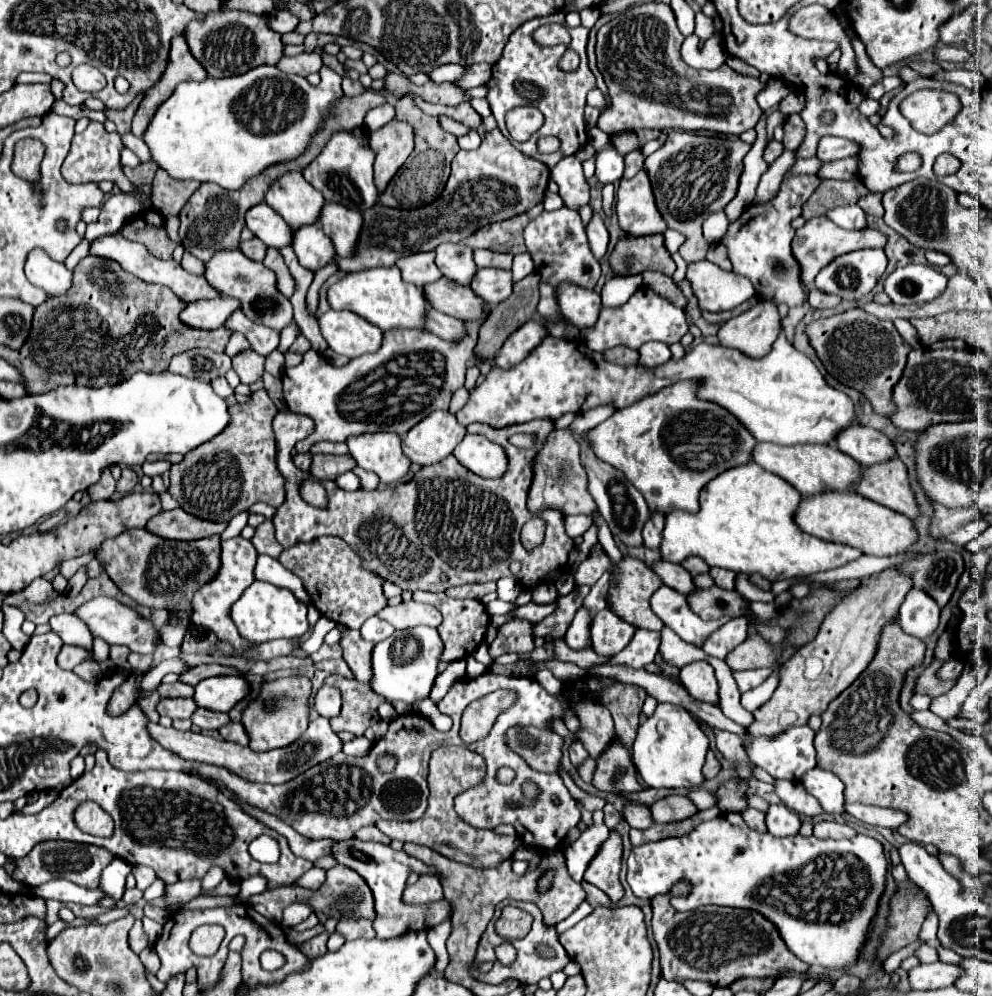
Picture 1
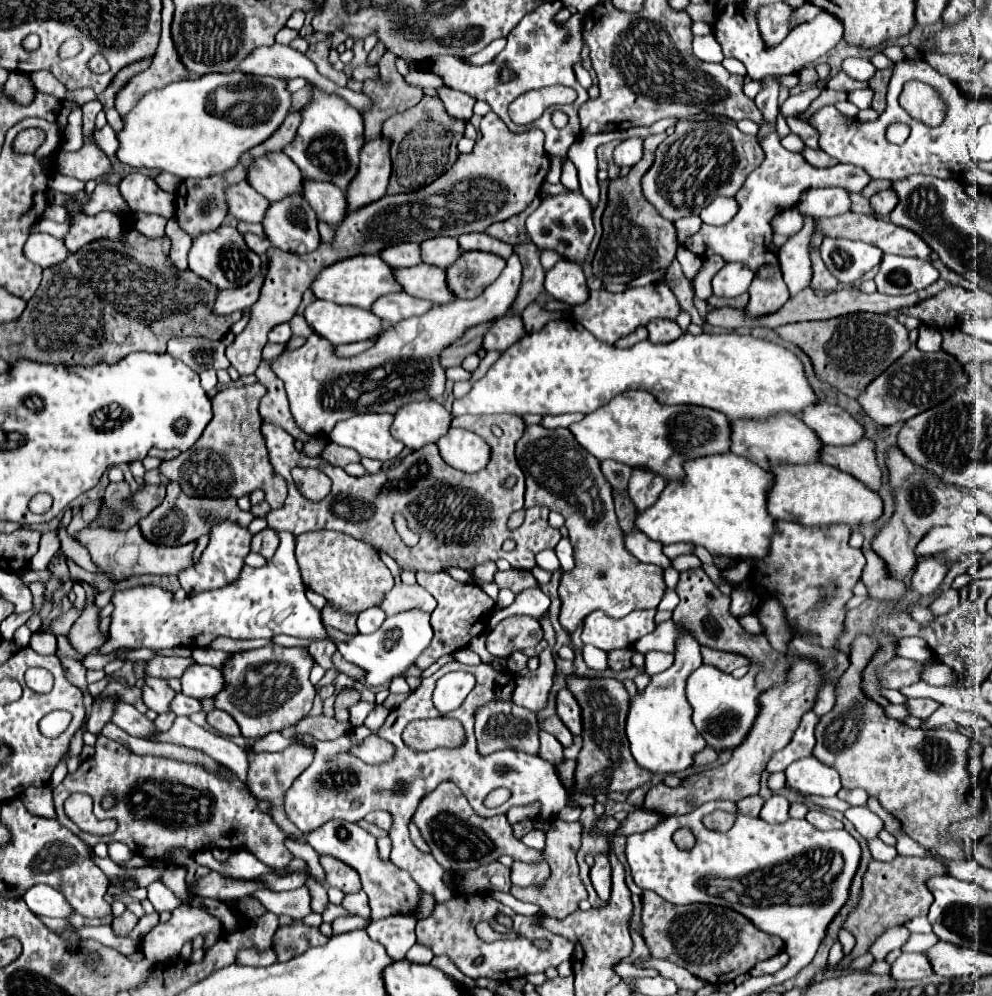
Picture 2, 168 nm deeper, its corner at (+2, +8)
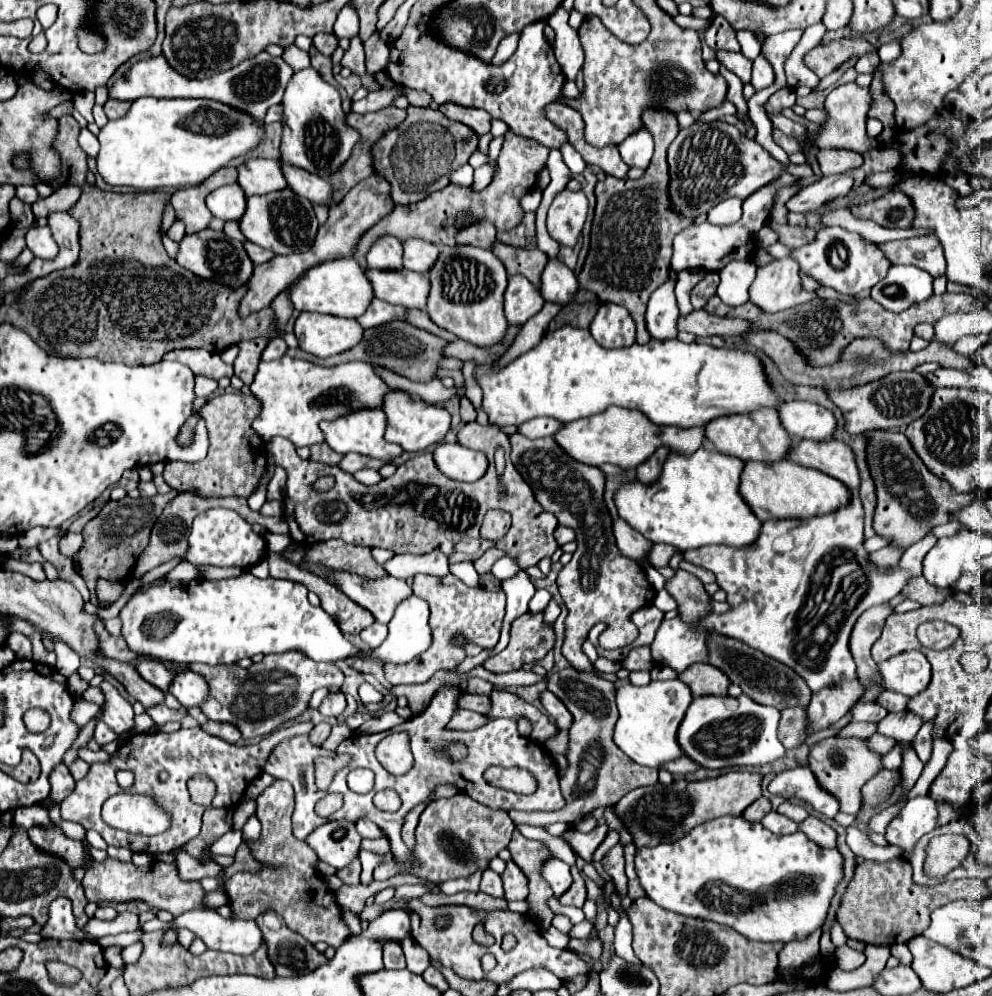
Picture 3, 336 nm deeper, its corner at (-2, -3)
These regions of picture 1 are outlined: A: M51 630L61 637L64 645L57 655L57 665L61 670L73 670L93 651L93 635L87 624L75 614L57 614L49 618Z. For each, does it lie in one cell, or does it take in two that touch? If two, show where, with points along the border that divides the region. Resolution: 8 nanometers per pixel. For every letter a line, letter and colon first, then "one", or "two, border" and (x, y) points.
A: two, border (64, 644), (78, 645), (90, 653)

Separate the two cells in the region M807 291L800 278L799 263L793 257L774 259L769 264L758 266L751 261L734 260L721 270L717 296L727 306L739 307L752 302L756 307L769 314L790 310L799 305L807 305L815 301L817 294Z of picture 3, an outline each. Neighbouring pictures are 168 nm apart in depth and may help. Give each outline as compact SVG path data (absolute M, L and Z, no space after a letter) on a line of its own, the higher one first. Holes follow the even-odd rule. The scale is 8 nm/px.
M787 256L759 266L757 276L750 286L749 299L763 312L773 314L807 305L815 301L815 293L804 288L799 263Z
M734 260L721 270L717 296L727 306L739 307L749 302L749 290L758 266L751 261Z

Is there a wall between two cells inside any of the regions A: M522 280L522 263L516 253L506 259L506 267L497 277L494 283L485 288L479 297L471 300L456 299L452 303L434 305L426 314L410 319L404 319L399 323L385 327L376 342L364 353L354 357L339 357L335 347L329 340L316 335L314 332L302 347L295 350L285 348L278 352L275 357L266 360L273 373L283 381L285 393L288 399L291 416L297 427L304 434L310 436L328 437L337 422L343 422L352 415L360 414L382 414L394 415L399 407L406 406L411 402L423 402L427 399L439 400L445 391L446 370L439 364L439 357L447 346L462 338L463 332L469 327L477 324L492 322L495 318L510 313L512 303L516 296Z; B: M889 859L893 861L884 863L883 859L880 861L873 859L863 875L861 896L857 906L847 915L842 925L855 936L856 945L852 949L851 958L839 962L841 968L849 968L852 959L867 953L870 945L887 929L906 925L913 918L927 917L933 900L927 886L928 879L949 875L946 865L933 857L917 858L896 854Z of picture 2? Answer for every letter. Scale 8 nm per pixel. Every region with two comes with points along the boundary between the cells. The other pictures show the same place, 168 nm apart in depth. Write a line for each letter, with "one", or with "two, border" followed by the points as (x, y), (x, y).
A: one
B: one

